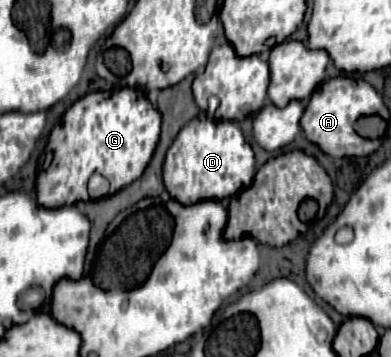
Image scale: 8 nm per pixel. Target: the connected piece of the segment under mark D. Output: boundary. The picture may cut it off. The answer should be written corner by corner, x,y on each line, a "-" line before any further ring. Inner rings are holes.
198,116
174,138
164,160
164,186
174,200
188,206
200,200
224,200
250,186
254,152
234,122

